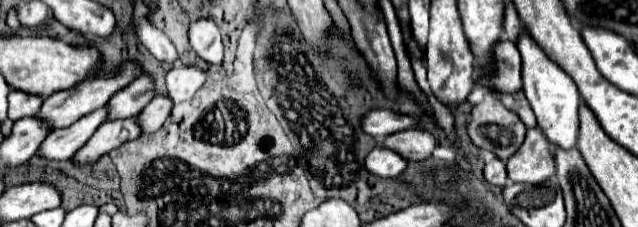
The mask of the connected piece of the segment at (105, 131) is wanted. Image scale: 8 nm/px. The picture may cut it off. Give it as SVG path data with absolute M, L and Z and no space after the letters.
M137 117L107 121L95 131L95 135L85 143L85 147L81 147L77 155L73 155L73 161L93 164L101 155L109 153L113 147L119 147L125 141L137 139L141 133L143 131L137 123Z

